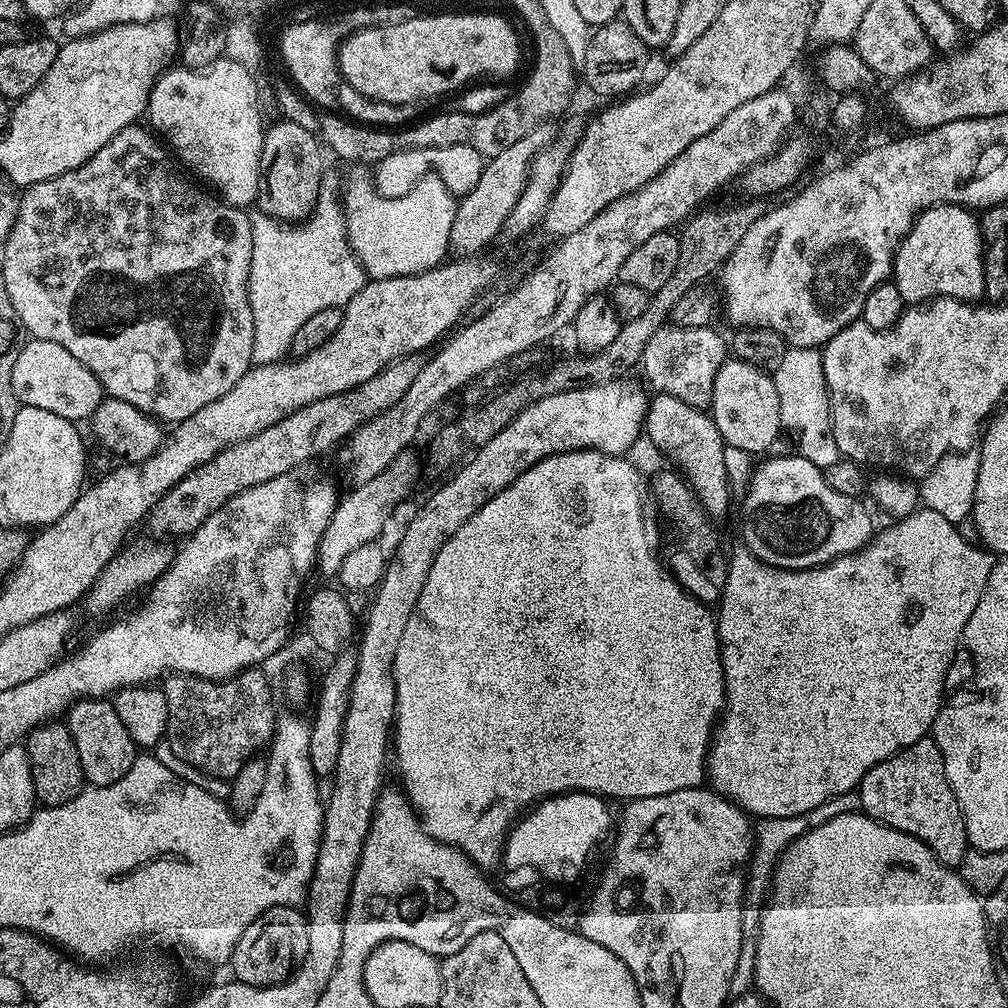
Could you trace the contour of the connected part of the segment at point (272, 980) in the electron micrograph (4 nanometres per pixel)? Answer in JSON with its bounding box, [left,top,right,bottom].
[230,906,308,988]

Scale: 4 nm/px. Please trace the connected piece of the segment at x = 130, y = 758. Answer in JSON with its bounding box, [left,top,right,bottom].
[66,698,138,787]

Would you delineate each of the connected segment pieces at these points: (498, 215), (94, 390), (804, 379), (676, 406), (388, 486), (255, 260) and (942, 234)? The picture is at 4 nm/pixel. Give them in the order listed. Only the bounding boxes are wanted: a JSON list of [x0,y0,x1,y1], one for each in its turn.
[[448,122,557,258],[10,339,106,422],[771,347,842,469],[644,392,728,513],[315,450,422,577],[248,182,366,365],[894,204,984,306]]

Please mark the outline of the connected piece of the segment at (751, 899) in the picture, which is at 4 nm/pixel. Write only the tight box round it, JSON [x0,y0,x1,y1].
[746,791,859,917]

